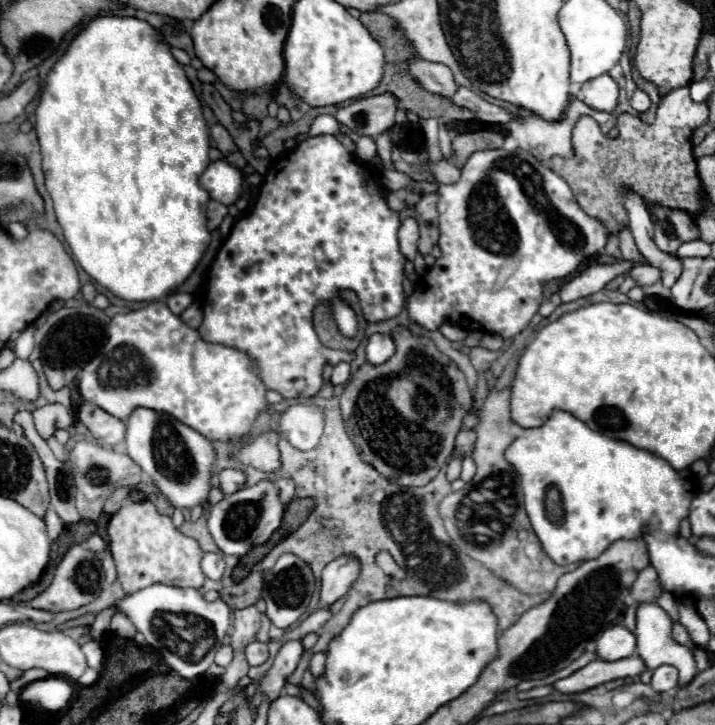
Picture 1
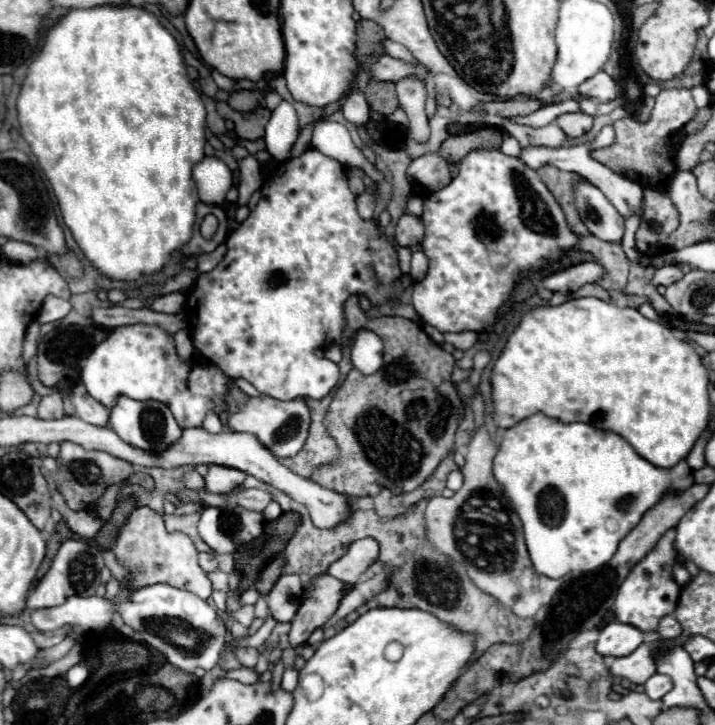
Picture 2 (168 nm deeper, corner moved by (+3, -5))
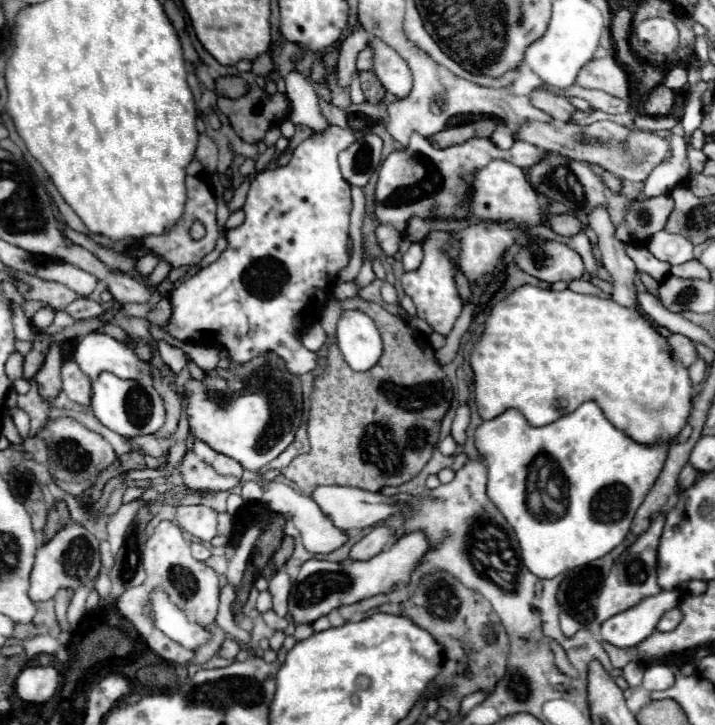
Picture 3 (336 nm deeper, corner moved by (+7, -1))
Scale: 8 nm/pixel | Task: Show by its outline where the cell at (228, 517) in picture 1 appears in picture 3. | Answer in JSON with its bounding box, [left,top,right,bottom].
[175,505,217,541]

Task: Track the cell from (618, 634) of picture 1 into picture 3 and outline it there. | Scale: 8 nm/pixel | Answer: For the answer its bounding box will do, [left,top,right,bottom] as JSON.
[599,591,679,647]

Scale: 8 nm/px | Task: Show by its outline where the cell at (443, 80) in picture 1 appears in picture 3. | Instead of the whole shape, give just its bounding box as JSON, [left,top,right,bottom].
[357,47,373,71]

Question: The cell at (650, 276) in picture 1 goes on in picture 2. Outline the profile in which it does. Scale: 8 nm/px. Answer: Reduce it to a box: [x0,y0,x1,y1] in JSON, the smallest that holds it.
[651,265,683,285]

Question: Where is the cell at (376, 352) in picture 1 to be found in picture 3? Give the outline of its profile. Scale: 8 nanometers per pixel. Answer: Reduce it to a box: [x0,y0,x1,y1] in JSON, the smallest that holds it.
[335,309,383,371]

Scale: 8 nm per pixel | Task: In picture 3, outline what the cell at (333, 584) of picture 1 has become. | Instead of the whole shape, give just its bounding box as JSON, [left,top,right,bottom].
[351,525,395,561]

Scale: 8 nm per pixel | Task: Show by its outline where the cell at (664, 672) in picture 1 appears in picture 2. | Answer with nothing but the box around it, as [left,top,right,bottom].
[645,673,673,699]

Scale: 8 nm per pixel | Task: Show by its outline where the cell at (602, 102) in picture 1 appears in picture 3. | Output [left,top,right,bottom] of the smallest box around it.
[577,57,631,99]

